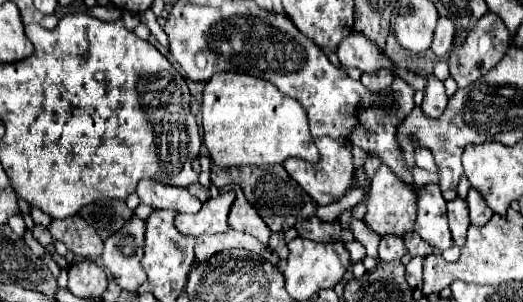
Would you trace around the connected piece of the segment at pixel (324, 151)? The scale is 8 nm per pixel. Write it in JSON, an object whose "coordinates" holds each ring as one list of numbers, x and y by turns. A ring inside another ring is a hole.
{"coordinates":[[317,137,315,145,319,149,319,161,317,163,309,163,303,159,287,159,283,163,283,167,287,169,287,173,319,203,319,205,327,205,335,199,341,199,349,189,351,189,351,181,353,181,353,163,351,163,351,143,347,141,335,141,331,137]]}

